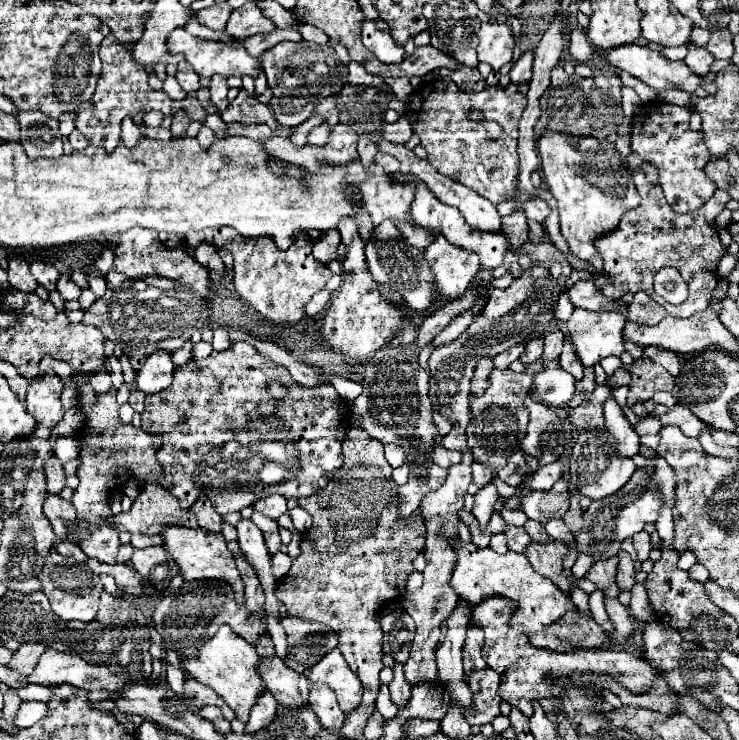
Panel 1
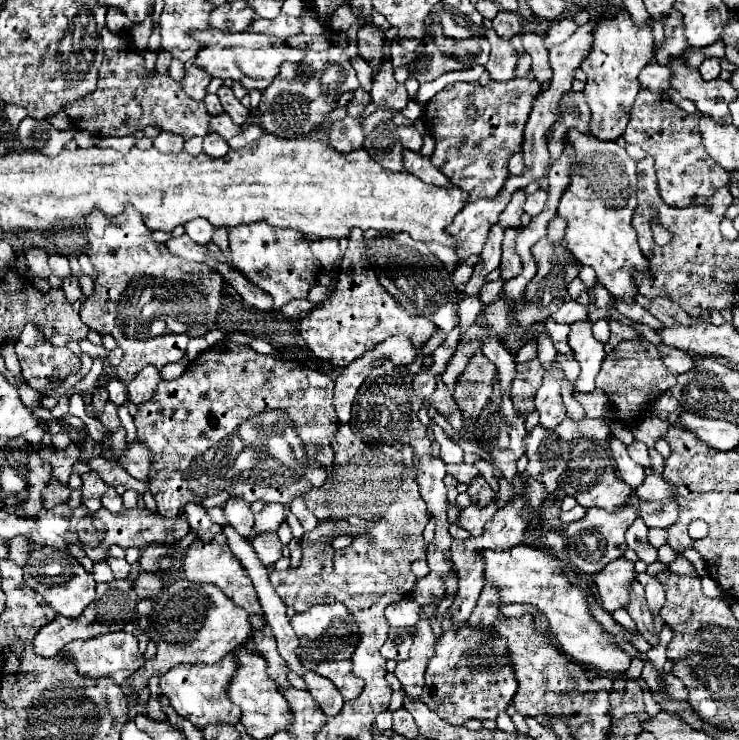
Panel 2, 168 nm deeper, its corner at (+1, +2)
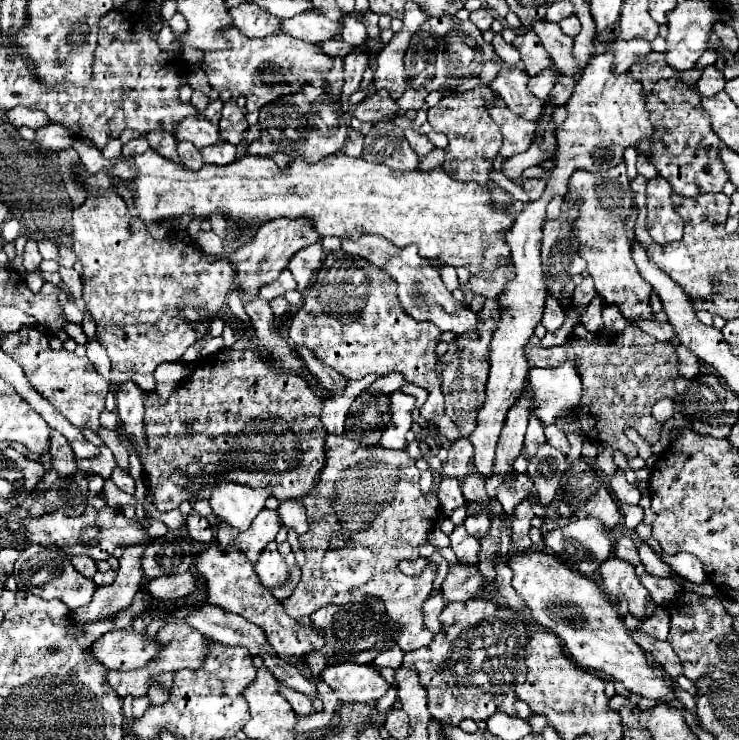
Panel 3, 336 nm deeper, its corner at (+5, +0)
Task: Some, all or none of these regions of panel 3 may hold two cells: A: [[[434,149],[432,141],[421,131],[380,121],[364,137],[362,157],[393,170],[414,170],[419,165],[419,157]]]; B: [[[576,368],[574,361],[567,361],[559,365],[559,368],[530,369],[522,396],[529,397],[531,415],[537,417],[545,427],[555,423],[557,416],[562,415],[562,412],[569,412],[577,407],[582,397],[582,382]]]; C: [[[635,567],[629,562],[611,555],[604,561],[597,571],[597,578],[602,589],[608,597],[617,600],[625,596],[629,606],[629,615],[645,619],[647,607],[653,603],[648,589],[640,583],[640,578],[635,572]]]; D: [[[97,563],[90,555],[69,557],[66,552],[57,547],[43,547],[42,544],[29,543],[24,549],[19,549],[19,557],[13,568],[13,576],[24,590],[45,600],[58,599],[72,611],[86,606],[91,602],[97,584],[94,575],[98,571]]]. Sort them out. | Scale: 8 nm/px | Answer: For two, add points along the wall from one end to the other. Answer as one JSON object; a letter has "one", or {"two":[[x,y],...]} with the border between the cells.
{"A":{"two":[[404,128],[403,135],[418,157]]},"B":"one","C":"one","D":{"two":[[71,557],[71,563],[81,573],[92,579]]}}

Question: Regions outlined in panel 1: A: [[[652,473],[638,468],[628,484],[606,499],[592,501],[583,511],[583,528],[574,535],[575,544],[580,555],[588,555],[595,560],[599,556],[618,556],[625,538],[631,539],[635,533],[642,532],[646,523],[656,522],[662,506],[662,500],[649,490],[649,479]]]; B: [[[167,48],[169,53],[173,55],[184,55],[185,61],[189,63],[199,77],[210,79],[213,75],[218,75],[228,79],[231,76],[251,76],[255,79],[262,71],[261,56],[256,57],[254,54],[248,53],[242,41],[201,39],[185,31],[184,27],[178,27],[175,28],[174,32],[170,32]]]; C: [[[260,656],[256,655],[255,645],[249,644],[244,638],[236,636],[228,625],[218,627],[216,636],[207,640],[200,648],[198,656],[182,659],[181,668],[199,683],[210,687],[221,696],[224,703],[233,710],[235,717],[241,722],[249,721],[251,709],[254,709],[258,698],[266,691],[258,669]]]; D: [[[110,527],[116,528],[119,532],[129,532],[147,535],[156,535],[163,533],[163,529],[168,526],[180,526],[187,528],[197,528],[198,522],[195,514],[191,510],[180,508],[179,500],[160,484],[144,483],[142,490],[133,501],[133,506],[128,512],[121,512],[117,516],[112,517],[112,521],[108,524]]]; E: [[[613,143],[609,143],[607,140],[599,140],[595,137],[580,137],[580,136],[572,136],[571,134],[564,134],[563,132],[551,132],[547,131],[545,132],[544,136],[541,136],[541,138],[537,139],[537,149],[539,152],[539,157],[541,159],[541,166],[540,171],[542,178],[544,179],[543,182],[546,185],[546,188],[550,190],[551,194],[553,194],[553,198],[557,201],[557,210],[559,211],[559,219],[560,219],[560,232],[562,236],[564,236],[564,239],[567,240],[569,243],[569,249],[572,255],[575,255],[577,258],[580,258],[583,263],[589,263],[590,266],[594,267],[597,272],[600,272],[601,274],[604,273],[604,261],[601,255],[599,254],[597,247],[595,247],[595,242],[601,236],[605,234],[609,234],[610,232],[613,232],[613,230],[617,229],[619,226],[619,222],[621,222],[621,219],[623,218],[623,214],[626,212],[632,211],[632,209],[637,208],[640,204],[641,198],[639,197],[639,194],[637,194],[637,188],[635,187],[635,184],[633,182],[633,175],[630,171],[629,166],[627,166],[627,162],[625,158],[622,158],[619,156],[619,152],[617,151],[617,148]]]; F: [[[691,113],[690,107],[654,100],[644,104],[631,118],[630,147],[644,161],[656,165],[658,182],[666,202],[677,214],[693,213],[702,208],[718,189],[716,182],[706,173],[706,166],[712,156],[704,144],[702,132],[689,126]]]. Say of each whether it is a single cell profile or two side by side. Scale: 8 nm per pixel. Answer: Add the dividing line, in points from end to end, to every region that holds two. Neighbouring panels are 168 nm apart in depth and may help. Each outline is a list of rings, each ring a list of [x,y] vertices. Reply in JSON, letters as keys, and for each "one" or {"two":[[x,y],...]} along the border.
{"A":"one","B":"one","C":"one","D":"one","E":"one","F":"one"}

